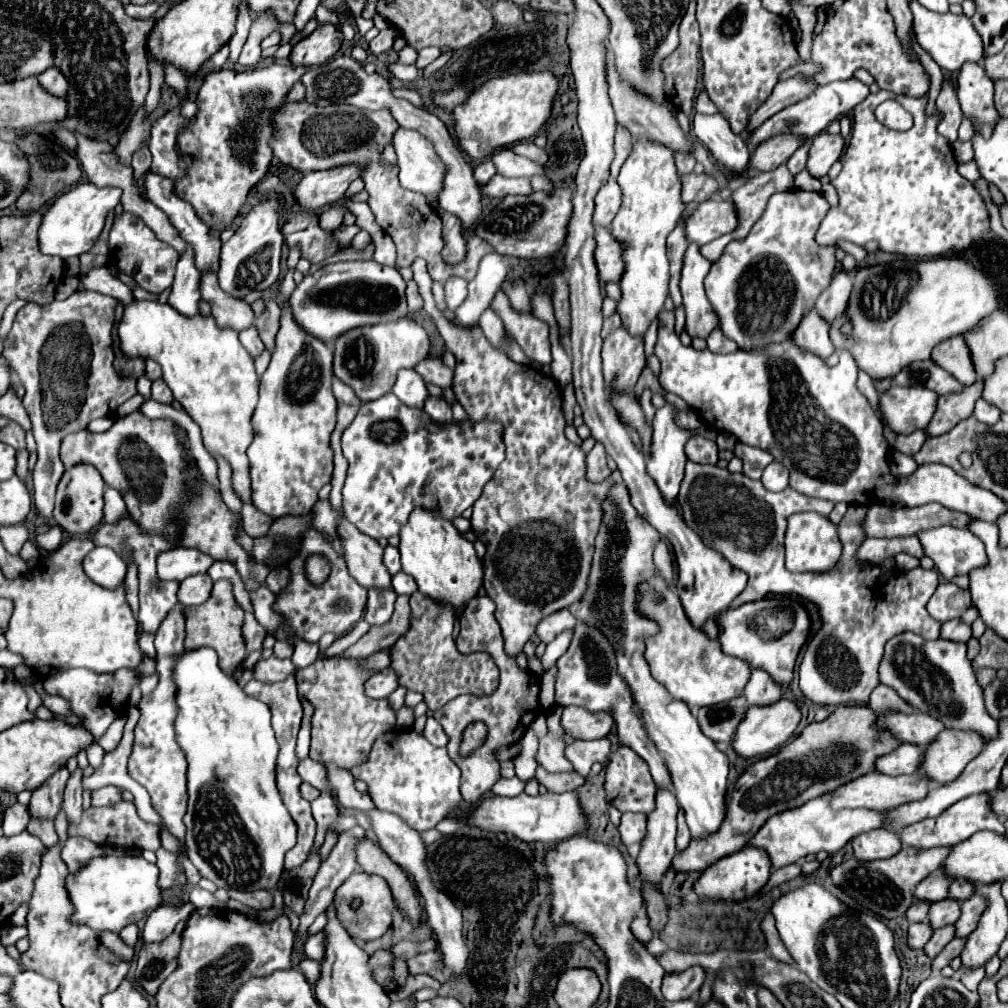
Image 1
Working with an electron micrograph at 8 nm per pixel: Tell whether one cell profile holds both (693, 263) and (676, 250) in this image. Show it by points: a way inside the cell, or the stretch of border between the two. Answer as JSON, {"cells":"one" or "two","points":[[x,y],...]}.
{"cells":"two","points":[[683,307],[683,298],[680,290],[680,280],[682,268],[684,265],[684,256],[686,250],[688,249],[689,243]]}

